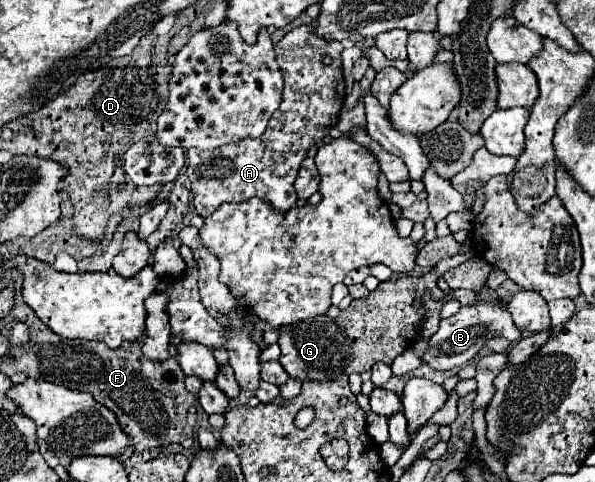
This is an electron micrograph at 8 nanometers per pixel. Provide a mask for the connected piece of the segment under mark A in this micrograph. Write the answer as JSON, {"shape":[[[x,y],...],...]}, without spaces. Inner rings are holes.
{"shape":[[[312,24],[294,28],[274,46],[276,60],[278,60],[278,66],[280,66],[280,72],[284,78],[284,92],[282,92],[282,104],[272,114],[266,132],[260,138],[246,138],[246,140],[240,140],[234,144],[226,144],[222,148],[214,148],[214,150],[190,148],[186,152],[186,158],[188,158],[186,172],[192,180],[194,208],[202,218],[210,216],[224,202],[244,202],[244,200],[250,200],[252,196],[258,196],[260,200],[268,202],[276,212],[288,212],[290,208],[296,208],[298,196],[294,190],[294,180],[296,180],[300,162],[306,158],[310,146],[314,146],[318,140],[324,140],[328,136],[330,128],[336,126],[338,114],[340,114],[344,98],[346,98],[346,90],[344,90],[346,86],[344,86],[342,64],[340,64],[342,50],[344,48],[340,42],[326,42],[324,38],[318,38],[314,34]],[[322,56],[332,56],[334,62],[330,66],[324,66]]]}

